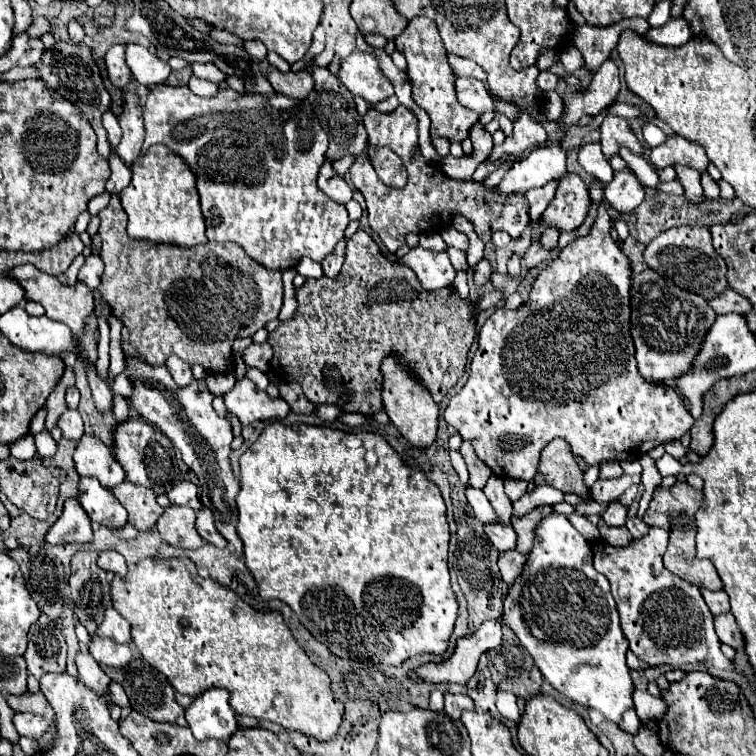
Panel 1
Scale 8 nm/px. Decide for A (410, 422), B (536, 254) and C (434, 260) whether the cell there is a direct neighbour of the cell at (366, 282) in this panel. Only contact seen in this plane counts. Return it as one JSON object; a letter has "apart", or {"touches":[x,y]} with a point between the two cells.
{"A":{"touches":[410,373]},"B":"apart","C":{"touches":[418,280]}}

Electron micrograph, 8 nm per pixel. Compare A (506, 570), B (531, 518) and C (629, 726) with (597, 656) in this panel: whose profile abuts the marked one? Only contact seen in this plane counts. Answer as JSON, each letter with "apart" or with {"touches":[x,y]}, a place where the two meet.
{"A":{"touches":[520,572]},"B":{"touches":[534,532]},"C":{"touches":[623,713]}}

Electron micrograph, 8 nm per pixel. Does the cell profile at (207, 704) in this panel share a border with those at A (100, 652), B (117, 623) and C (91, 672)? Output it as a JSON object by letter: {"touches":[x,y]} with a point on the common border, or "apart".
{"A":"apart","B":"apart","C":"apart"}

